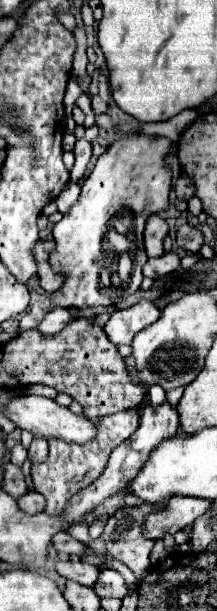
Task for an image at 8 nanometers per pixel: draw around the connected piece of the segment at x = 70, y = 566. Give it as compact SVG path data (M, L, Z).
M70 558L68 562L58 562L56 564L56 572L68 580L74 580L82 586L92 586L98 580L100 570L92 564L86 564L78 558Z

